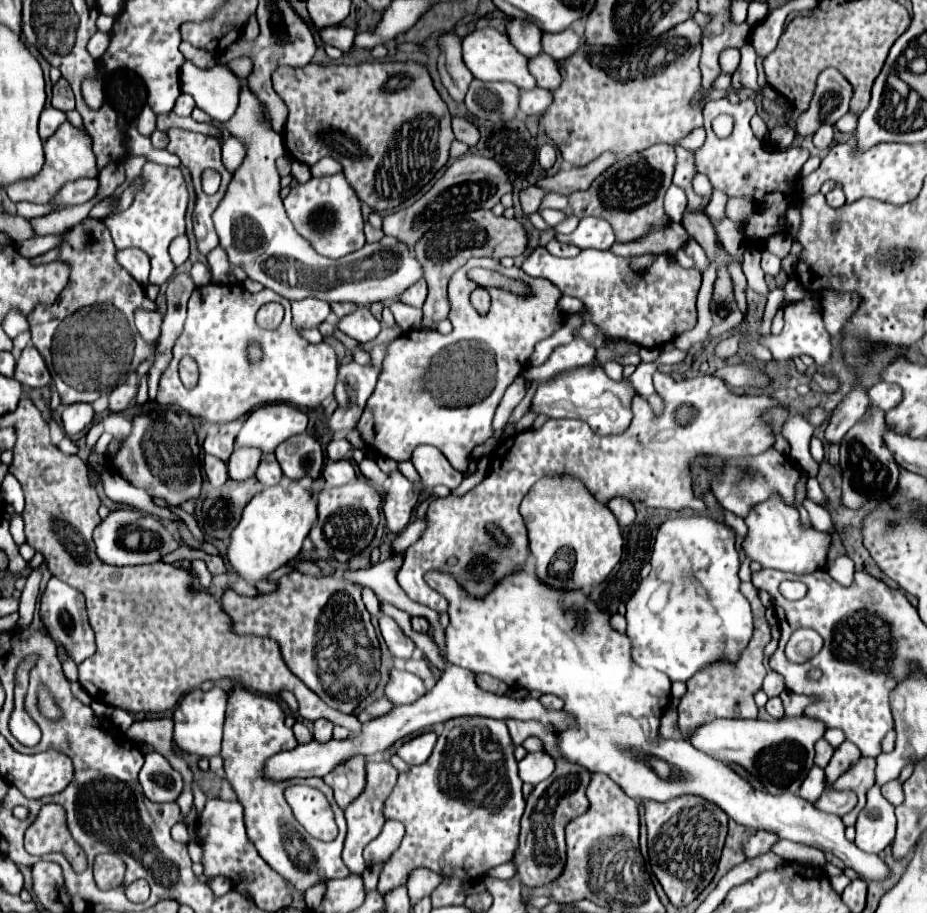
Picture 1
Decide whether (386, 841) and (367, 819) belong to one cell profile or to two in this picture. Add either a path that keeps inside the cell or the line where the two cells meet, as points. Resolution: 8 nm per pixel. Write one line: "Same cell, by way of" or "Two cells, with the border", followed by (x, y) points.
Two cells, with the border (368, 867), (363, 856), (364, 849), (370, 841), (373, 841), (381, 833), (387, 820)

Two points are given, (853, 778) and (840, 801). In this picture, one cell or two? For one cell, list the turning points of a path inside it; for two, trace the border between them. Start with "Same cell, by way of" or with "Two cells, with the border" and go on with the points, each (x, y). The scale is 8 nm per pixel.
Two cells, with the border (826, 789), (835, 792), (850, 790), (856, 793), (857, 805), (850, 811), (850, 813), (844, 815), (842, 818)

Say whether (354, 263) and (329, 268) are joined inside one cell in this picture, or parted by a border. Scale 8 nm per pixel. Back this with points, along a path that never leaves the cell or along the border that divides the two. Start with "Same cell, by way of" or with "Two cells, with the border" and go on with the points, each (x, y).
Same cell, by way of (341, 266)

